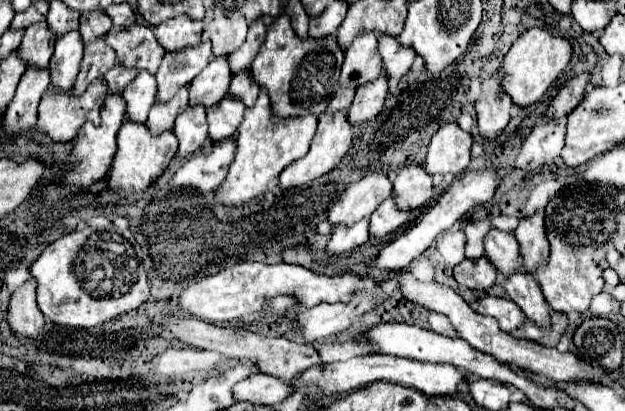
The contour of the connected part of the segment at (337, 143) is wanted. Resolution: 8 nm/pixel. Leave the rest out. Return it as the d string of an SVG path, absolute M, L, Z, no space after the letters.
M346 110L344 112L336 112L336 114L320 114L320 118L318 118L318 130L316 130L316 134L312 138L308 154L304 158L296 160L286 170L282 170L280 180L278 180L280 190L300 188L300 186L316 180L318 176L334 170L340 164L340 160L344 158L344 154L348 152L350 142L352 142L352 126L350 126L350 122L346 118Z

